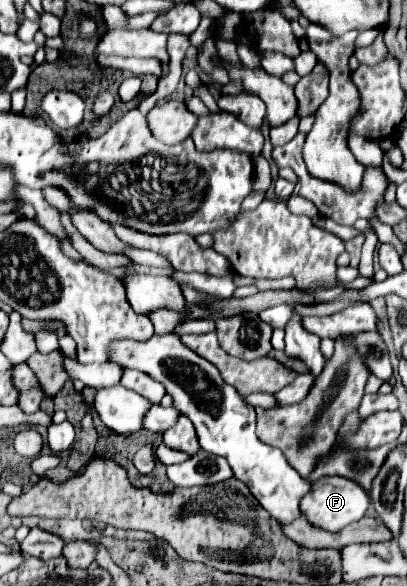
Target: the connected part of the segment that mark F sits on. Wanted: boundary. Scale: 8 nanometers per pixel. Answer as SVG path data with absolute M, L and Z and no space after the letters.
M323 476L323 480L317 480L311 486L311 492L301 500L301 510L311 524L329 532L339 532L351 522L361 520L369 504L369 492L363 492L363 488L359 488L359 484L355 484L353 480L343 480L343 476Z

